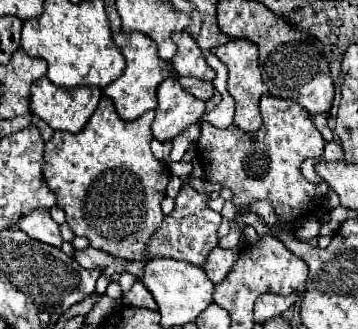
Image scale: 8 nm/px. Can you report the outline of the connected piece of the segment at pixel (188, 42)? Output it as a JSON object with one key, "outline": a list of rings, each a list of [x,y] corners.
{"outline":[[[176,31],[172,33],[172,41],[178,45],[176,55],[172,57],[172,69],[180,77],[196,77],[202,81],[212,81],[214,79],[214,69],[204,61],[202,49],[196,45],[190,33],[186,31]]]}

